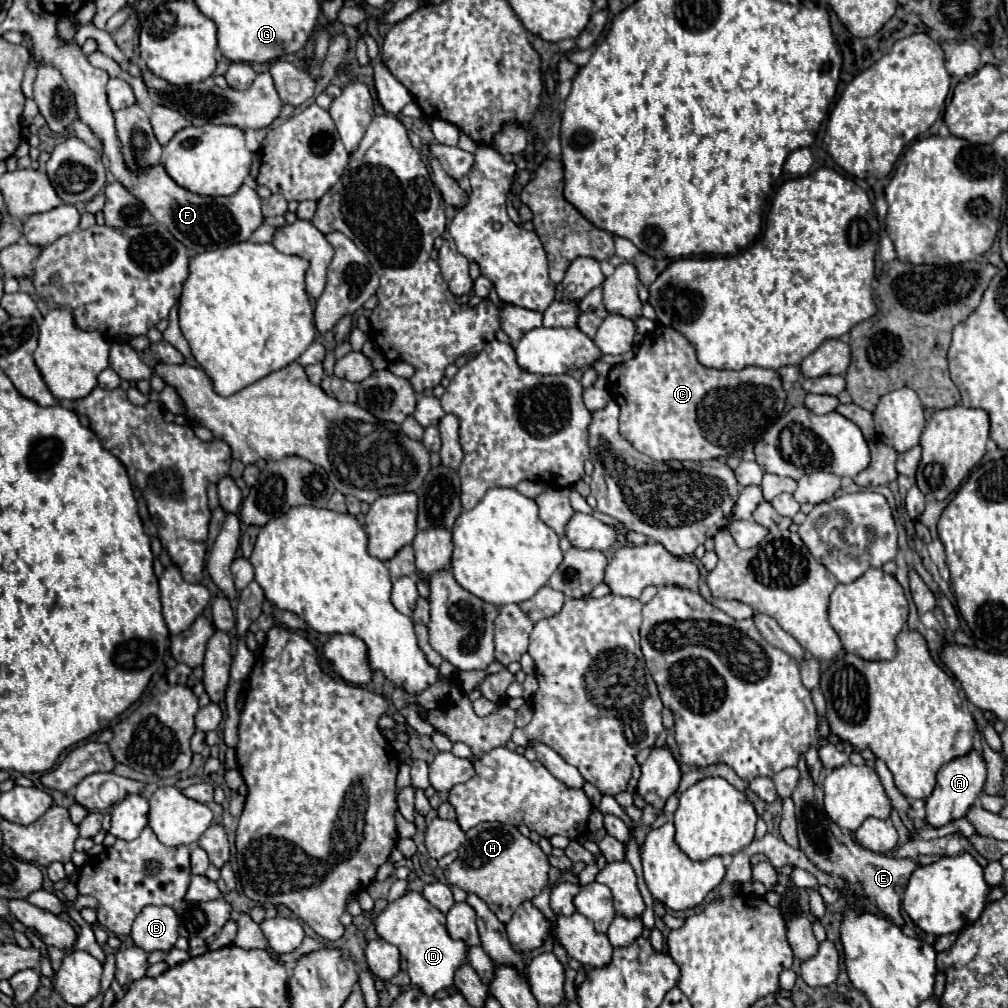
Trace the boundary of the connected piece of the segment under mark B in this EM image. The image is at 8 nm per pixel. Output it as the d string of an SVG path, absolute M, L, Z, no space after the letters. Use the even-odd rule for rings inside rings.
M148 905L144 907L144 911L136 917L134 925L132 925L132 941L136 947L152 953L156 949L160 951L168 951L174 947L176 939L178 939L178 917L174 913L172 907L156 907L156 905Z

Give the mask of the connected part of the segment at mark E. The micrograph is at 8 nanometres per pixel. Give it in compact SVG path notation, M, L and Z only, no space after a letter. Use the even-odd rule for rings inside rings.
M810 771L802 773L796 791L792 793L792 801L796 805L800 849L806 853L806 857L824 873L834 873L850 885L860 883L866 895L876 901L880 911L892 917L892 921L898 927L904 927L904 919L900 915L900 899L908 885L910 873L918 867L918 863L912 859L894 859L882 853L866 851L864 847L856 845L856 841L850 835L844 835L842 829L828 819L822 803L822 789L818 789L818 785L812 781Z

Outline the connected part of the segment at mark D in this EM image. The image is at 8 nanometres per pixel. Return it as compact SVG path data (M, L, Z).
M408 891L400 899L386 905L384 911L380 911L374 919L376 933L396 945L400 949L400 955L408 961L408 975L412 979L412 985L420 987L426 995L434 995L440 989L448 989L454 985L454 971L466 963L468 947L464 941L450 939L446 931L446 917L436 907L432 907L422 893Z

